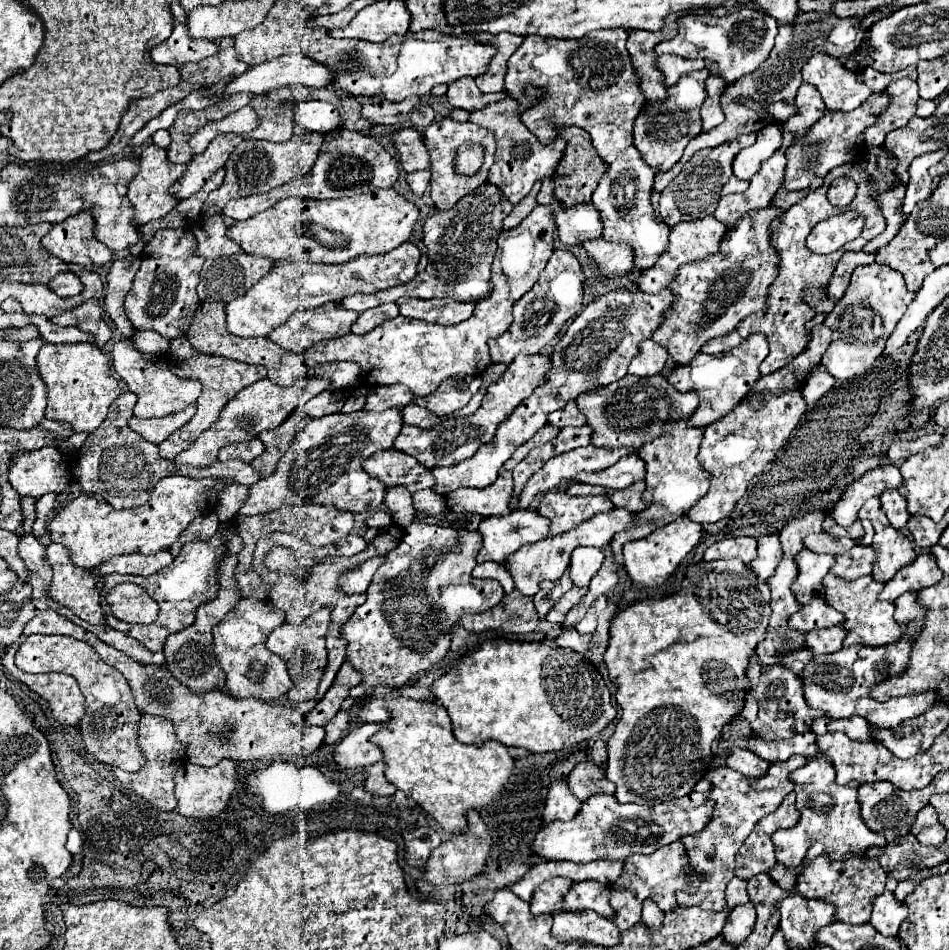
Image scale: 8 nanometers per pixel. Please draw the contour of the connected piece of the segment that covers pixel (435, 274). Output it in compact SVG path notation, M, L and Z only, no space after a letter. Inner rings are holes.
M485 183L477 191L463 197L453 209L449 211L435 211L423 225L423 235L429 235L429 265L423 273L405 285L377 291L371 295L353 295L343 299L345 309L353 309L363 313L371 307L381 303L397 301L401 297L417 297L417 299L443 299L451 297L461 303L475 303L489 297L489 277L491 277L491 263L497 249L497 237L503 231L503 219L511 213L513 205L501 197L497 187Z

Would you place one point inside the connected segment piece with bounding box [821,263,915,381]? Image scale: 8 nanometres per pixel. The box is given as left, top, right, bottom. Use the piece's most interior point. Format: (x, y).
(862, 321)

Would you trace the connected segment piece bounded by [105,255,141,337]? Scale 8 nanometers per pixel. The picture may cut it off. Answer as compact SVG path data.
M125 255L117 261L113 261L109 273L107 273L107 293L105 293L105 311L117 325L123 337L133 337L137 333L135 327L131 327L127 315L125 315L125 295L129 293L133 285L133 277L139 271L141 259L135 255Z

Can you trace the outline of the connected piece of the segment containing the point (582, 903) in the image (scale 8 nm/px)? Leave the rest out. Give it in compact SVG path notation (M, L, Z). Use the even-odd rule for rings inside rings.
M593 879L575 881L563 899L563 909L565 911L593 909L603 917L611 917L613 909L609 907L609 887Z

